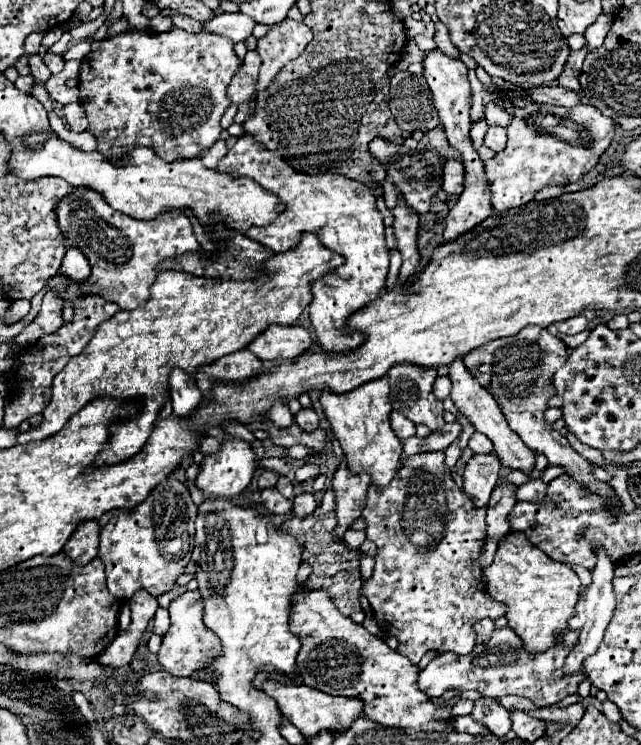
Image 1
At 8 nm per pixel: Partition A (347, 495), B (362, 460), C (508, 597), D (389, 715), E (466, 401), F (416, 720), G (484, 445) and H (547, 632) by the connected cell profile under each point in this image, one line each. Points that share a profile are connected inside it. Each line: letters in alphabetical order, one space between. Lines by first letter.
A
B
C H
D F
E
G

